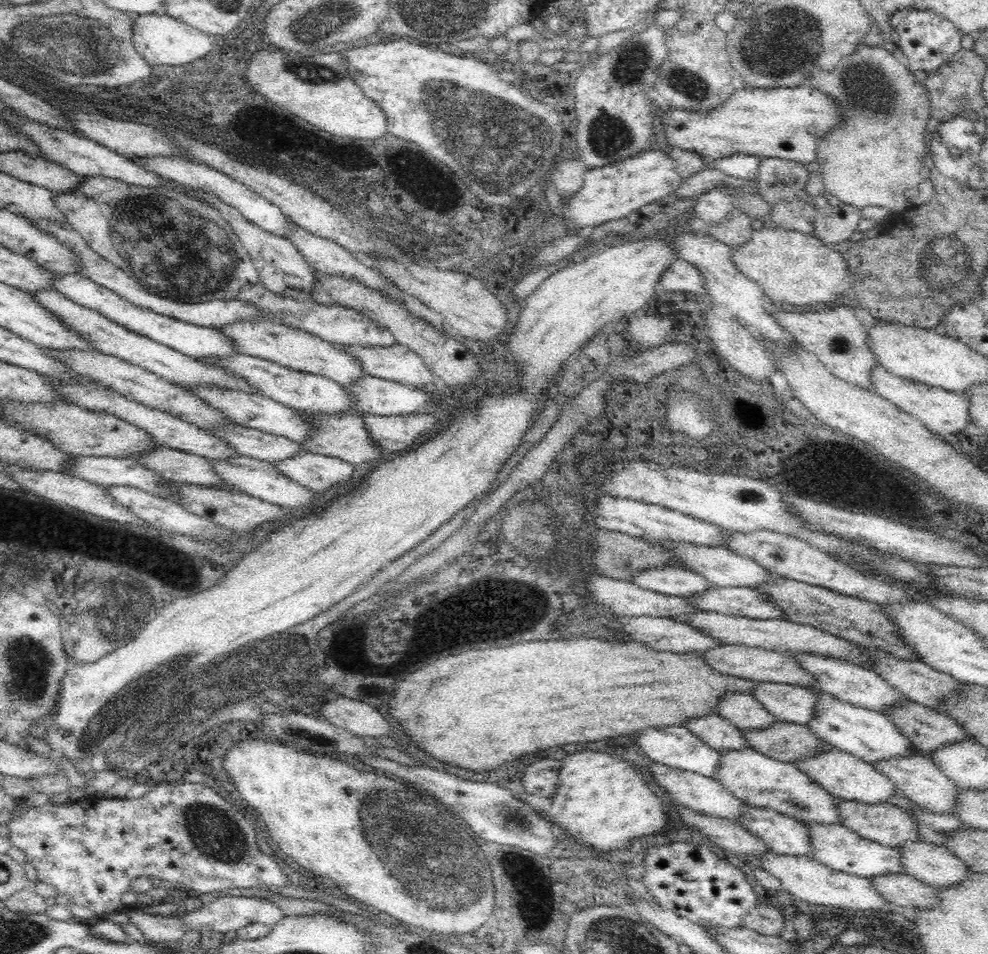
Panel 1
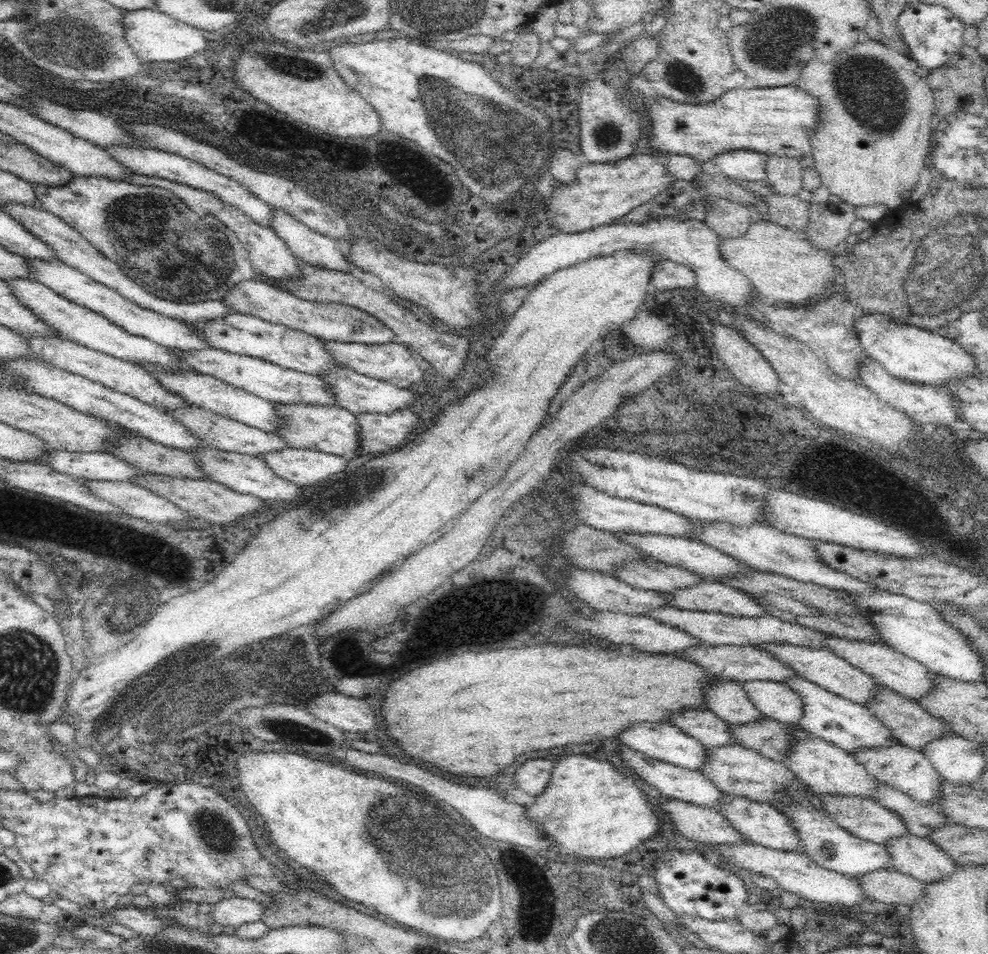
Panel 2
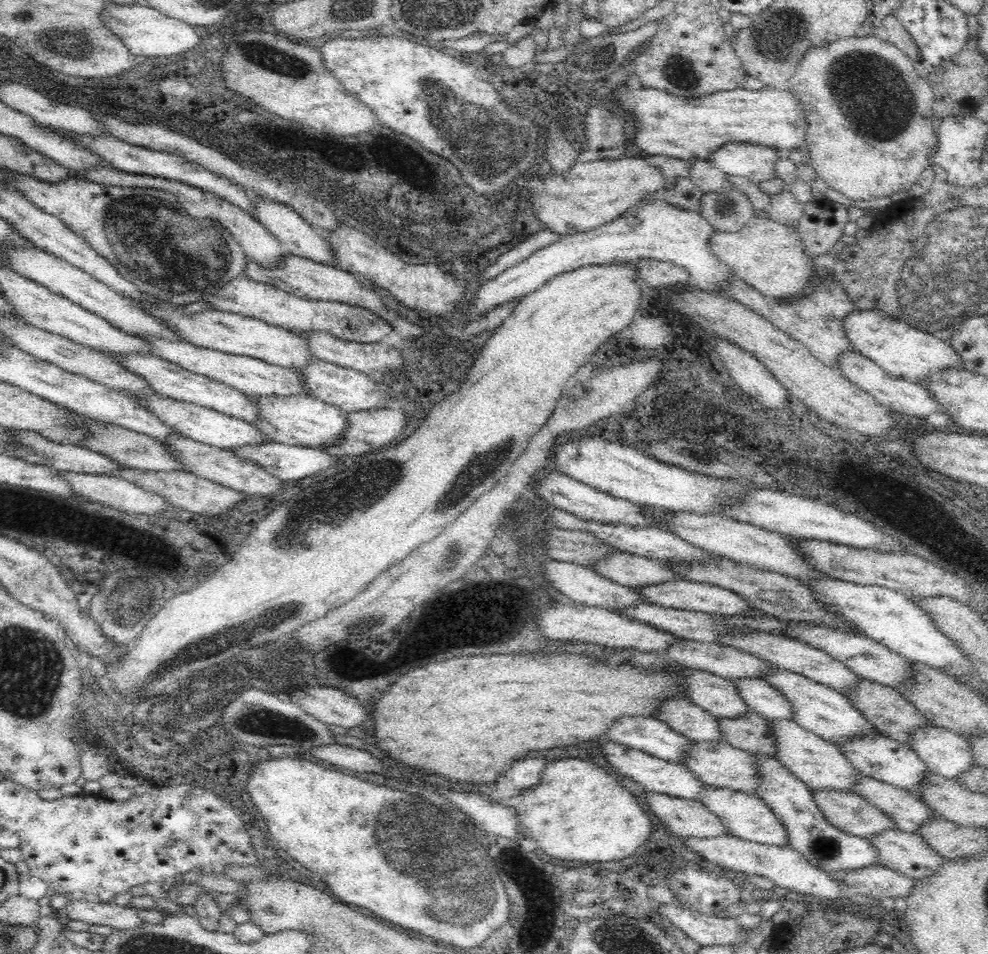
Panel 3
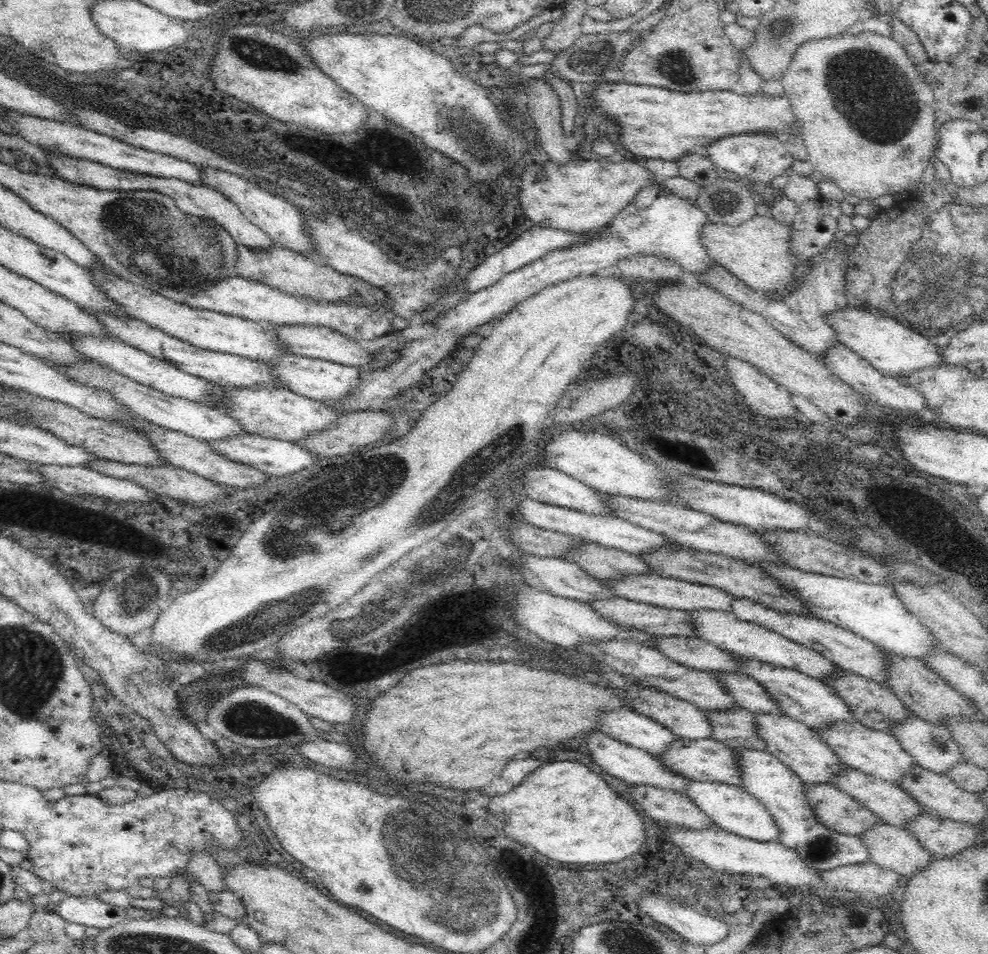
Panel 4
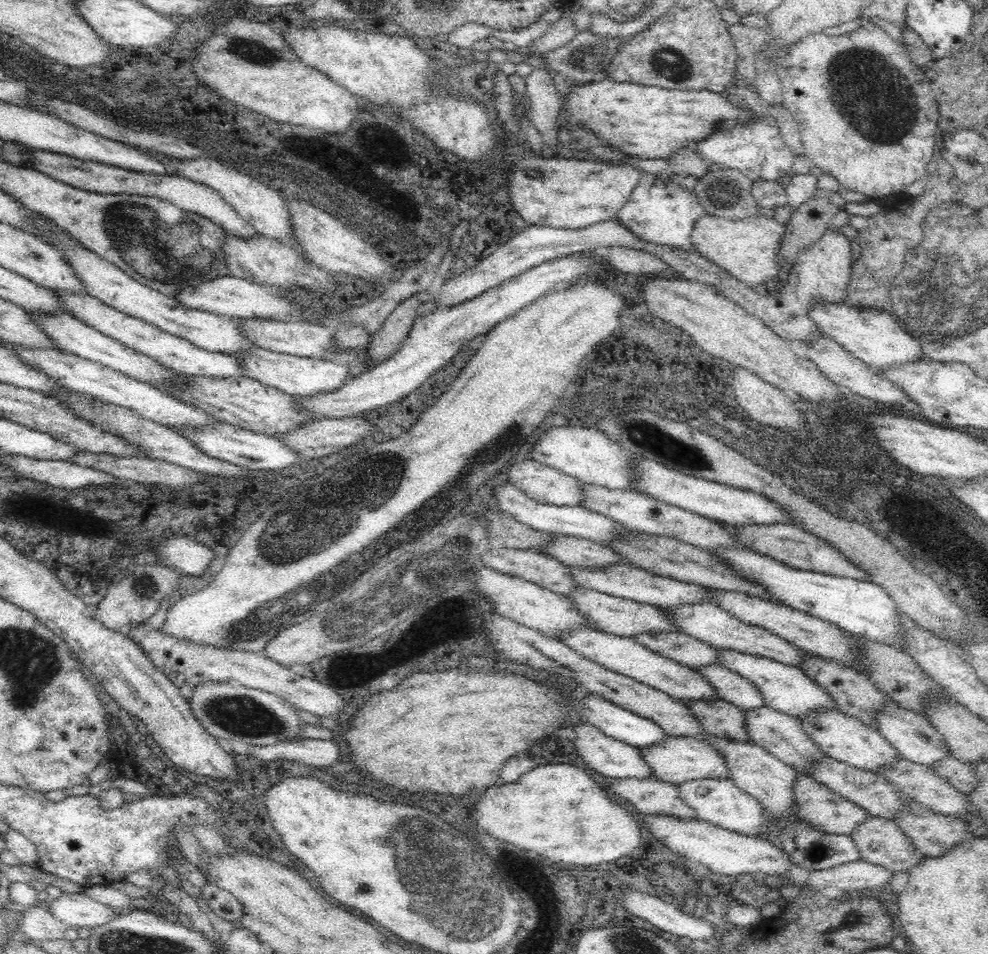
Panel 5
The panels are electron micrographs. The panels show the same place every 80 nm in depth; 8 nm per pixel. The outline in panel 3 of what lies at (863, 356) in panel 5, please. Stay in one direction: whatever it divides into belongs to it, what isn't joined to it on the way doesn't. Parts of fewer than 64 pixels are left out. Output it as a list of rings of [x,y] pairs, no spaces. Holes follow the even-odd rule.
[[[878,310],[854,311],[844,318],[844,330],[853,348],[876,362],[884,372],[909,381],[924,383],[932,373],[941,370],[962,369],[960,355],[948,340],[934,337],[906,322],[891,318]]]

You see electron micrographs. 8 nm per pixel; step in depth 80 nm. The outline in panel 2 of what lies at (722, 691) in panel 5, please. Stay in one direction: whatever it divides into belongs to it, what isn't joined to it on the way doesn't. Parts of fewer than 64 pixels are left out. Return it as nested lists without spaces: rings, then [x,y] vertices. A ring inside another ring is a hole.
[[[755,680],[742,683],[752,704],[766,718],[798,725],[803,715],[802,697],[785,682]]]

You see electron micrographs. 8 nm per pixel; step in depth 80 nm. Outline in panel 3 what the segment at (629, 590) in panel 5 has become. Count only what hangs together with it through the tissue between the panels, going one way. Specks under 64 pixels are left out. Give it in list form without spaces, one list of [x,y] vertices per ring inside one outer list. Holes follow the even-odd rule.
[[[678,580],[672,582],[663,582],[659,585],[641,586],[637,591],[647,602],[658,604],[665,607],[674,607],[682,610],[700,611],[710,614],[720,614],[733,617],[734,615],[745,614],[746,611],[753,611],[756,608],[749,605],[749,602],[739,594],[732,592],[721,586],[710,584],[708,582],[692,582]]]

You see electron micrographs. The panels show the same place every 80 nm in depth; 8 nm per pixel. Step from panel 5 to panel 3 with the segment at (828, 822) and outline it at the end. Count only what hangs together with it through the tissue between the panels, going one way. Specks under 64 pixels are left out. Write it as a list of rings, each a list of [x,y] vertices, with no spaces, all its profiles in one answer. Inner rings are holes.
[[[820,789],[813,794],[826,820],[852,836],[871,839],[883,830],[898,829],[893,818],[853,791]]]

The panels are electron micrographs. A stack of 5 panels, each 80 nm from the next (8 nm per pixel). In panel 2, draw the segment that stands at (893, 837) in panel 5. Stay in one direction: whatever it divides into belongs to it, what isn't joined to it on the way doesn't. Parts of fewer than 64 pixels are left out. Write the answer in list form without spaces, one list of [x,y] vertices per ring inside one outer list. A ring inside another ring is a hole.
[[[906,835],[885,842],[891,866],[924,885],[950,878],[960,866],[929,838]]]

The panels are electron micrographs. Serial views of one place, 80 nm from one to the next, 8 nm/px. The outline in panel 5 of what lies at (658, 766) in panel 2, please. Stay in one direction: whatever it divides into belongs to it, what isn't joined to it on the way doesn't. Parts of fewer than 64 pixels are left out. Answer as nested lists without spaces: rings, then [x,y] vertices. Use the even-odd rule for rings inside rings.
[[[578,724],[576,728],[578,740],[574,743],[578,754],[584,758],[584,763],[590,769],[600,773],[602,777],[608,778],[630,778],[630,779],[657,779],[652,773],[652,769],[648,767],[648,763],[642,757],[642,750],[629,746],[624,742],[615,740],[602,733],[596,726],[592,724]]]

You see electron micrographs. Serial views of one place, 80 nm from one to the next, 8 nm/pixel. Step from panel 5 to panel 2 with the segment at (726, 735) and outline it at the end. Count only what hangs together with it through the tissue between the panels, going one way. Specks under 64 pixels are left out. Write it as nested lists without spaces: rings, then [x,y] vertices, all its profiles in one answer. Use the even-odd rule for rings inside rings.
[[[762,717],[760,722],[754,724],[730,725],[732,737],[738,745],[780,763],[790,756],[792,746],[796,744],[794,734],[798,729],[802,729],[800,724],[780,723],[766,717]]]

